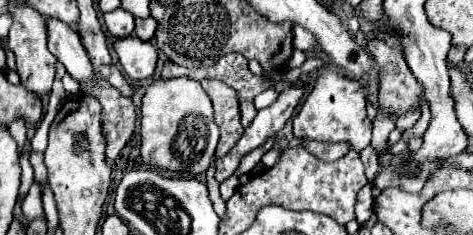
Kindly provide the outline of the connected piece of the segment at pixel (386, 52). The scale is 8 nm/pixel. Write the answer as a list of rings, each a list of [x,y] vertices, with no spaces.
[[[369,40],[367,50],[373,52],[373,58],[379,64],[381,110],[385,114],[401,116],[413,106],[419,106],[419,98],[423,96],[423,86],[411,74],[401,48],[389,46],[383,40]]]

